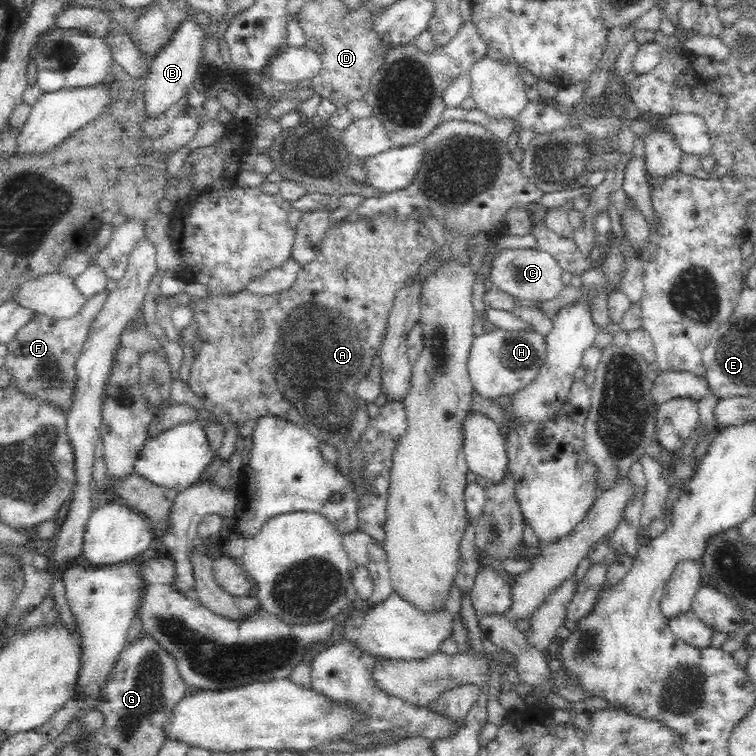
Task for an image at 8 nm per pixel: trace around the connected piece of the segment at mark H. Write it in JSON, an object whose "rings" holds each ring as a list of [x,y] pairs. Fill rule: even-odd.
{"rings":[[[496,327],[484,331],[472,339],[467,371],[473,385],[473,392],[480,398],[498,400],[502,396],[514,395],[530,385],[536,378],[540,365],[545,361],[546,337],[537,332],[508,331]]]}

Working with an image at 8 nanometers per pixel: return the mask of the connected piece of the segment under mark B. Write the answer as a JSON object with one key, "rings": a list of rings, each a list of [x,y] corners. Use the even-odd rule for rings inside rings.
{"rings":[[[187,17],[178,25],[178,32],[172,38],[173,42],[148,65],[143,85],[145,113],[148,117],[162,118],[162,114],[170,106],[176,104],[192,86],[194,77],[198,72],[202,48],[204,48],[203,36],[205,33],[208,31],[194,22],[192,17]]]}

